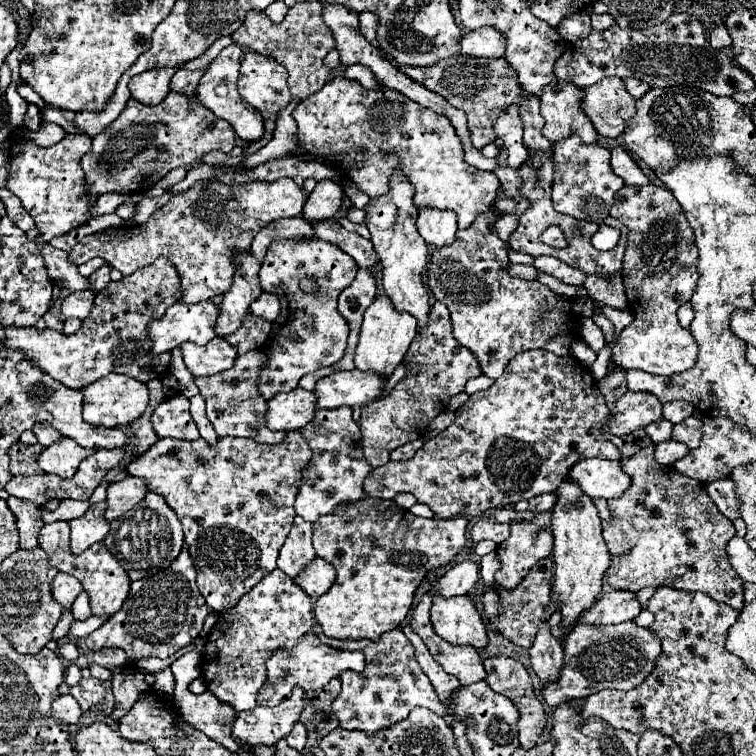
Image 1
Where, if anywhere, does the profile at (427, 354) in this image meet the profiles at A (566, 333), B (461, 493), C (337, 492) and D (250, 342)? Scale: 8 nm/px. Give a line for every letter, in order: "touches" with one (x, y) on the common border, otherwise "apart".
A: touches (456, 339)
B: touches (381, 465)
C: touches (362, 448)
D: apart

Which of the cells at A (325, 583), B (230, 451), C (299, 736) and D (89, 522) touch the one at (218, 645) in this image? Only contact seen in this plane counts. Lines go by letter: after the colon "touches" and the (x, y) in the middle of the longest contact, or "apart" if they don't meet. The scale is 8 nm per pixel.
A: touches (303, 589)
B: touches (246, 592)
C: apart
D: apart

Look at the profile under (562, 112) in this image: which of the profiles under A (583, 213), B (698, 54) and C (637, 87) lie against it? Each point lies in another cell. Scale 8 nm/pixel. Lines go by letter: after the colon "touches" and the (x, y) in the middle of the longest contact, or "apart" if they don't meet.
A: touches (578, 137)
B: touches (569, 81)
C: apart

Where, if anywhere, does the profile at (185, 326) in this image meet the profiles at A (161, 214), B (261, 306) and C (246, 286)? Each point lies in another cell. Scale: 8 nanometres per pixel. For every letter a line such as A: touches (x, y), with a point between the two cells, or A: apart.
A: touches (194, 303)
B: apart
C: touches (216, 320)

